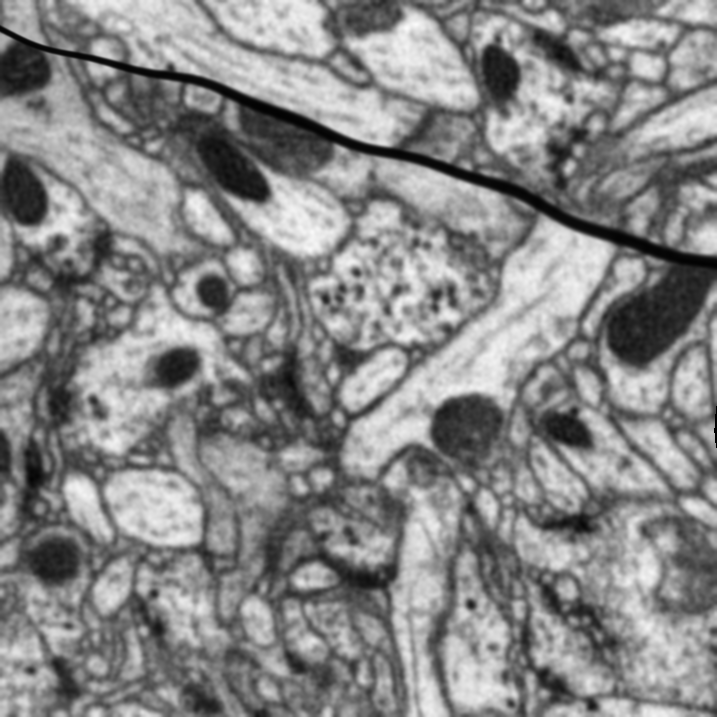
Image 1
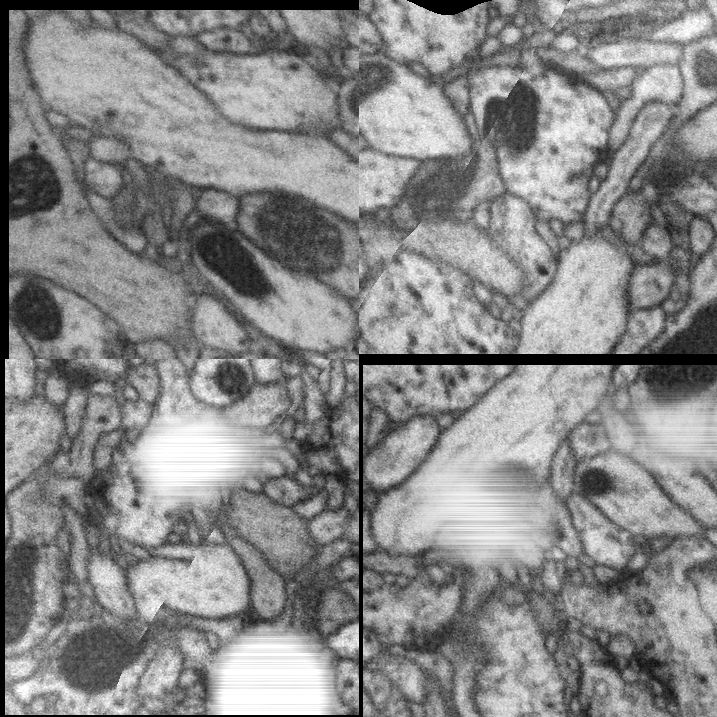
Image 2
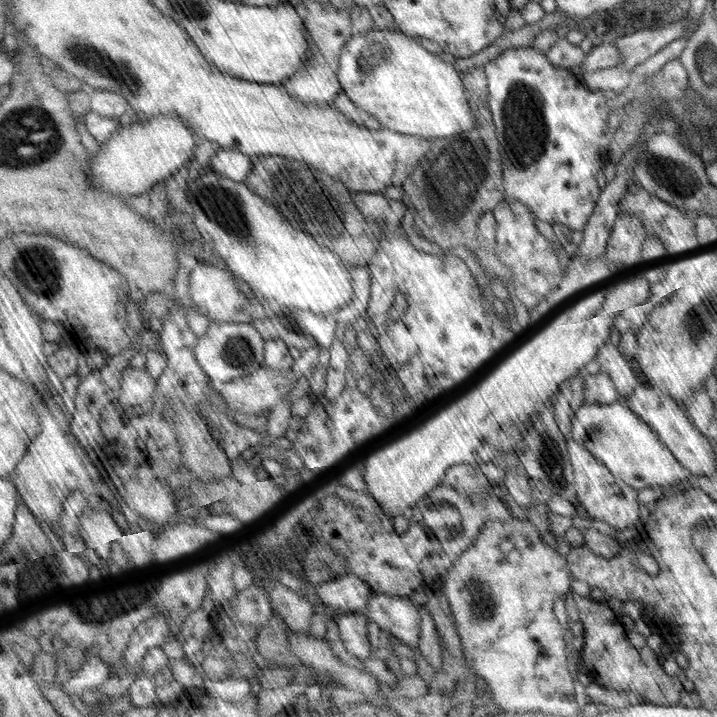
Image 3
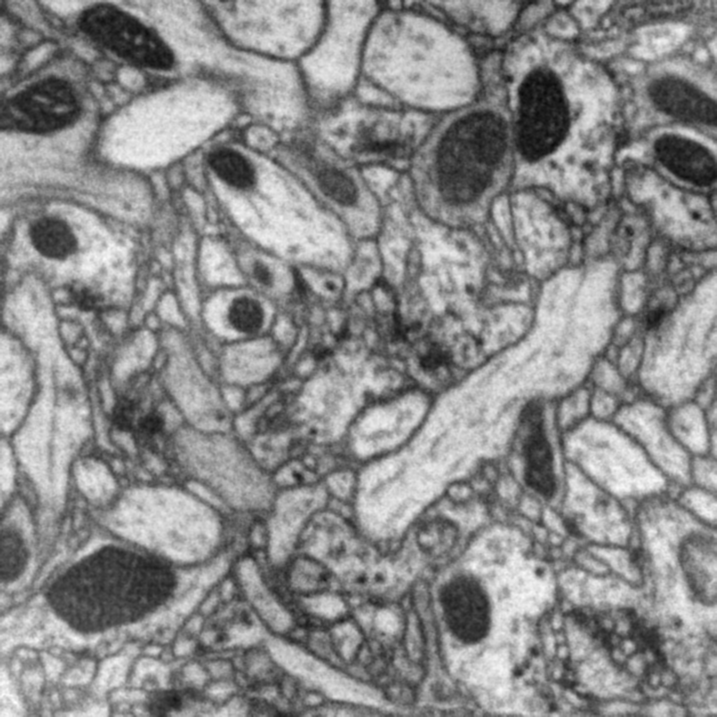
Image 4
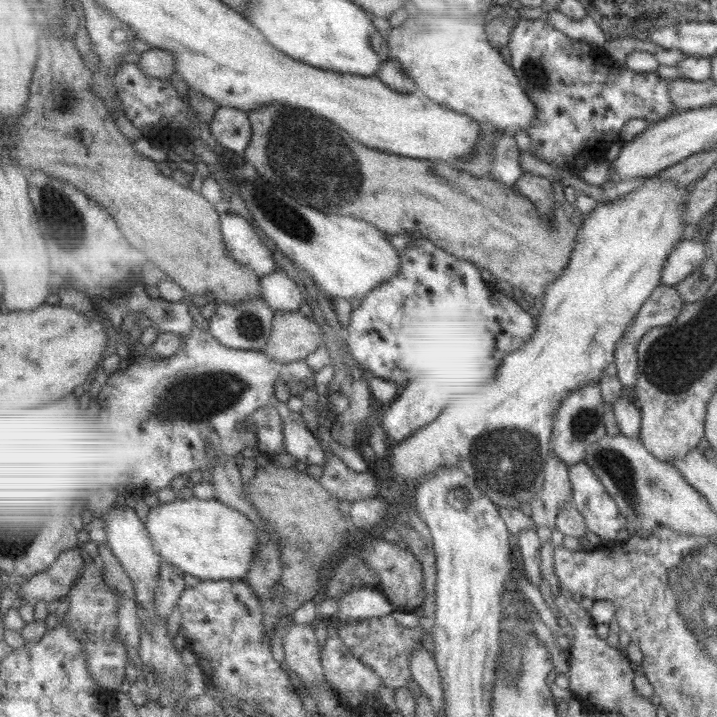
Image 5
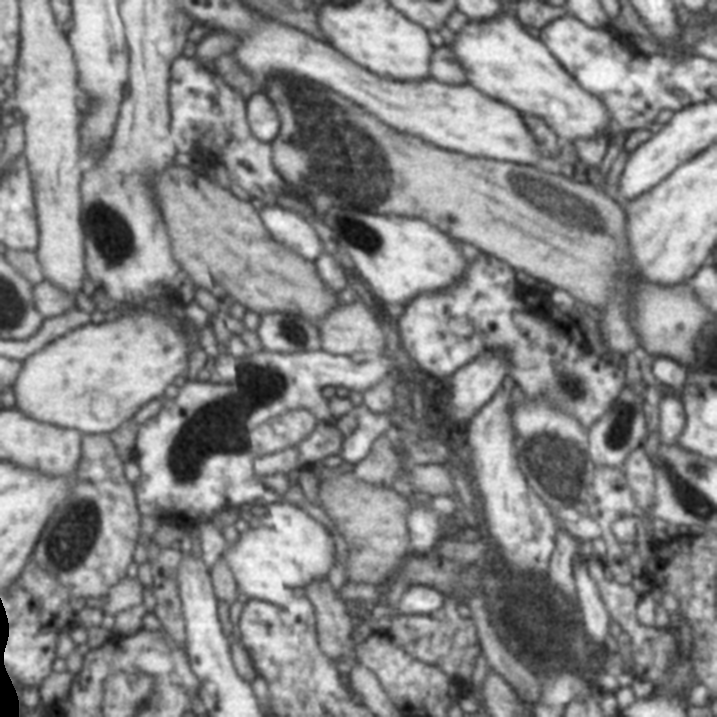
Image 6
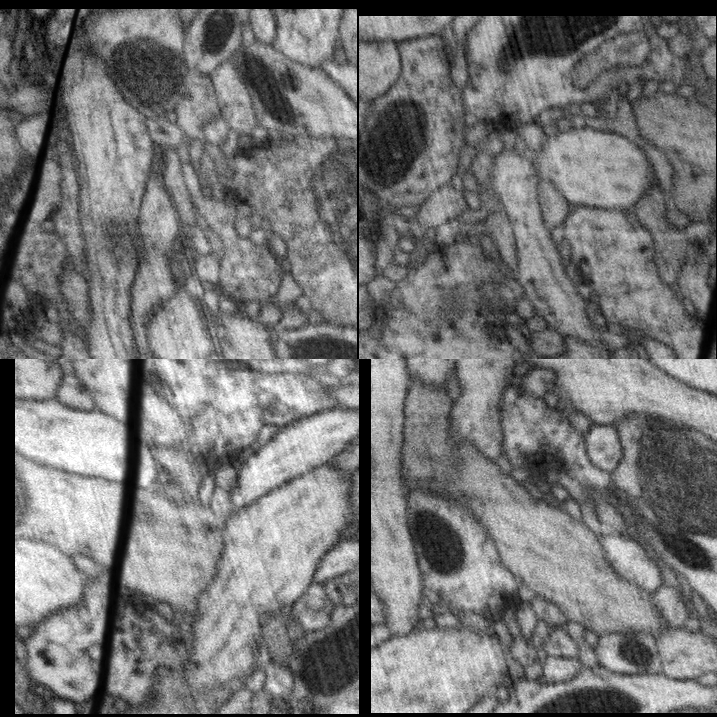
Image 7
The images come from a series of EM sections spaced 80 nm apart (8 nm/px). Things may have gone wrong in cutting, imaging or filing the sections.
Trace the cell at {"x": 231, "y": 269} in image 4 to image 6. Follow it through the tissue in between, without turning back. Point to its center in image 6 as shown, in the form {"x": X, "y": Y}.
{"x": 292, "y": 229}

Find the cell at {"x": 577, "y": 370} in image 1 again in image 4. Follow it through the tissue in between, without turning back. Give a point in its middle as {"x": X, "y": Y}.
{"x": 604, "y": 373}

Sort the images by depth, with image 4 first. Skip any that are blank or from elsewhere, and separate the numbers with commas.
4, 3, 2, 1, 5, 7, 6

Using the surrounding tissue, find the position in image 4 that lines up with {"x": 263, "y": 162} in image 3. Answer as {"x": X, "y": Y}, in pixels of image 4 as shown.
{"x": 284, "y": 135}

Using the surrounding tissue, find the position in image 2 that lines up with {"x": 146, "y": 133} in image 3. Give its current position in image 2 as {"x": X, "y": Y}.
{"x": 143, "y": 181}

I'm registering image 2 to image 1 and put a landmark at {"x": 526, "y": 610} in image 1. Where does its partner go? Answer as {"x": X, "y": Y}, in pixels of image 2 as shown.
{"x": 579, "y": 665}

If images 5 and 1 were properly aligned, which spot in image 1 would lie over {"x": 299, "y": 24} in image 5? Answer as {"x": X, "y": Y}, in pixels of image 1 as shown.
{"x": 259, "y": 12}

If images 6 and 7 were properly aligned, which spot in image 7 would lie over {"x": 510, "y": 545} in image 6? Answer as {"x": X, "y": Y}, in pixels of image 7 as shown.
{"x": 103, "y": 158}

